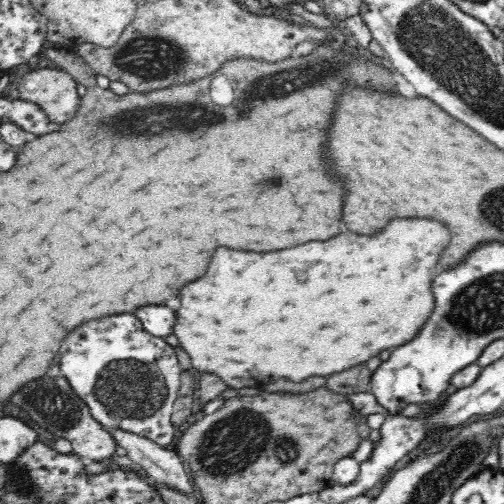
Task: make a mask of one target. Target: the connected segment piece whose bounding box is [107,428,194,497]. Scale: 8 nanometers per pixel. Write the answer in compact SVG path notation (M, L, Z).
M108 428L116 444L124 450L134 463L144 469L144 474L156 484L164 485L174 491L180 491L186 497L193 497L194 486L186 474L181 457L174 451L159 446L152 440L126 430Z

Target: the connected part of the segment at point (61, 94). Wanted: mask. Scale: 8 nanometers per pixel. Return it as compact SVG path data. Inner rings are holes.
M43 67L25 70L18 78L20 100L34 102L46 113L50 122L68 122L81 106L76 81L65 70Z

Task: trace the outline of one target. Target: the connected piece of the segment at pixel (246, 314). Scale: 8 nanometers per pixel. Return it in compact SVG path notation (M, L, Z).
M394 218L388 224L388 230L382 230L376 236L356 236L356 234L344 236L344 234L340 234L328 242L306 242L302 246L282 250L278 254L274 254L274 252L258 254L258 252L244 252L244 250L232 250L232 248L218 248L210 260L206 274L200 280L190 282L188 286L182 288L180 308L176 310L174 336L178 338L180 348L184 348L184 352L192 358L193 368L196 368L198 372L212 372L212 374L220 376L232 388L268 384L278 378L290 378L294 382L300 382L308 376L328 376L328 374L348 370L360 362L366 362L372 356L378 356L386 348L400 346L400 344L412 340L418 334L418 328L426 322L426 318L430 316L430 312L434 308L434 296L432 296L432 288L430 288L432 276L430 274L438 262L440 252L448 246L448 242L450 242L450 232L442 224L438 224L436 220Z

